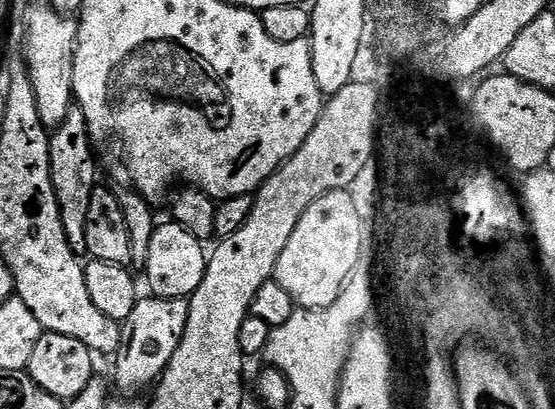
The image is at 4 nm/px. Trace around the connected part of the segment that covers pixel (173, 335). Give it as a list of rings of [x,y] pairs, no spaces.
[[[145,295],[138,300],[135,311],[131,311],[129,318],[121,325],[121,348],[115,354],[119,388],[148,390],[156,386],[183,339],[188,314],[189,303],[184,297],[167,299]]]

